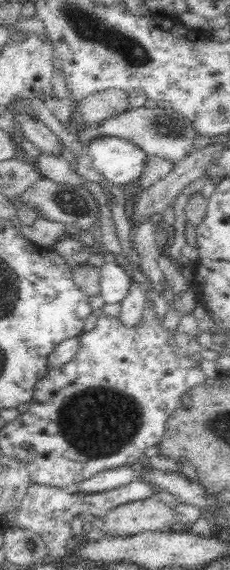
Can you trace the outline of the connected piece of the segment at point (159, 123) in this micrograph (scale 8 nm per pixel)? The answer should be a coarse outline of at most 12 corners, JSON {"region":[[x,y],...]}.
{"region":[[148,103],[97,125],[78,124],[91,140],[118,137],[148,156],[183,159],[200,135],[173,108]]}

